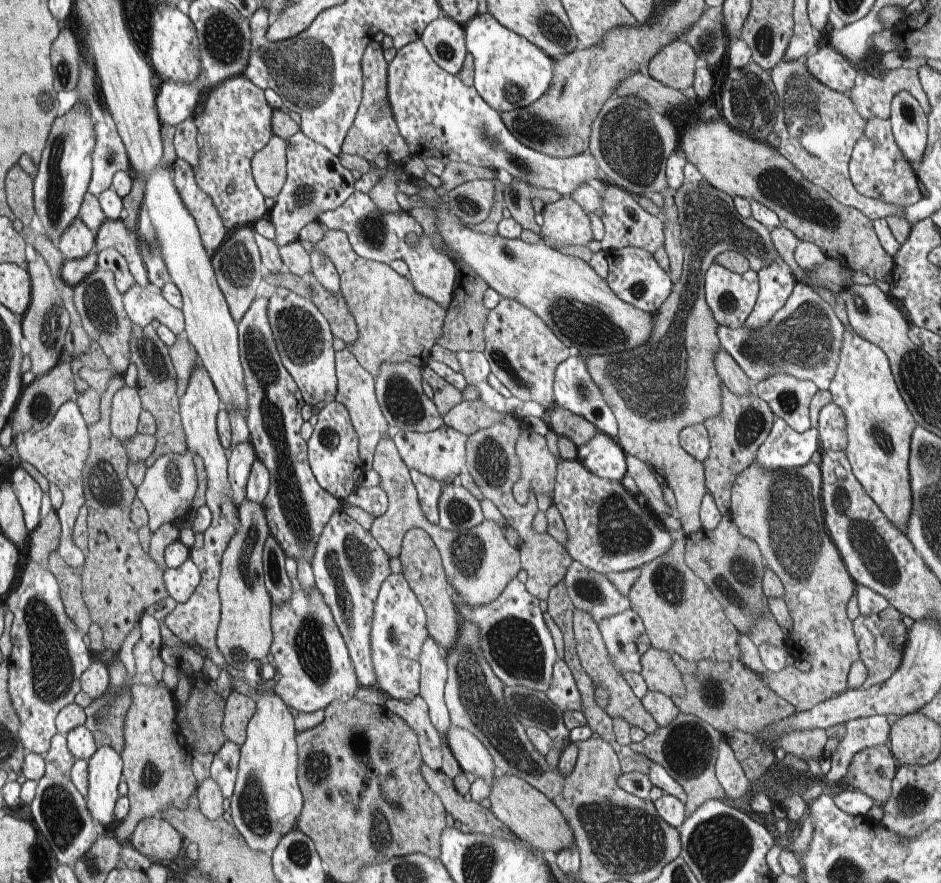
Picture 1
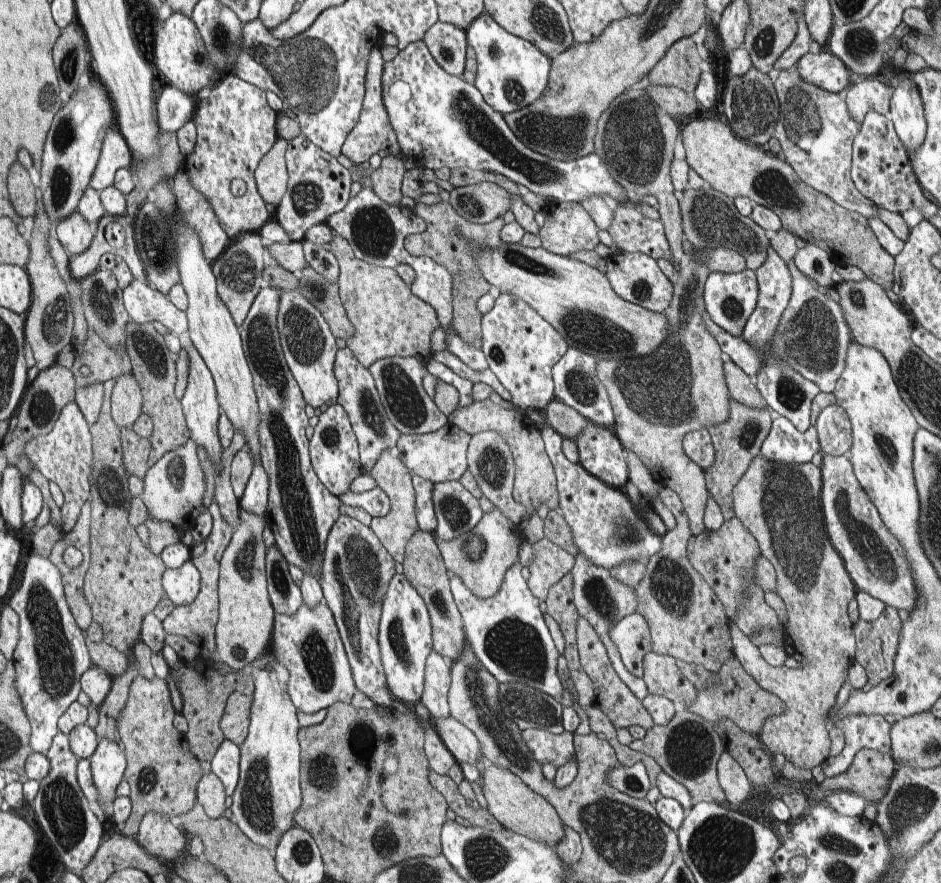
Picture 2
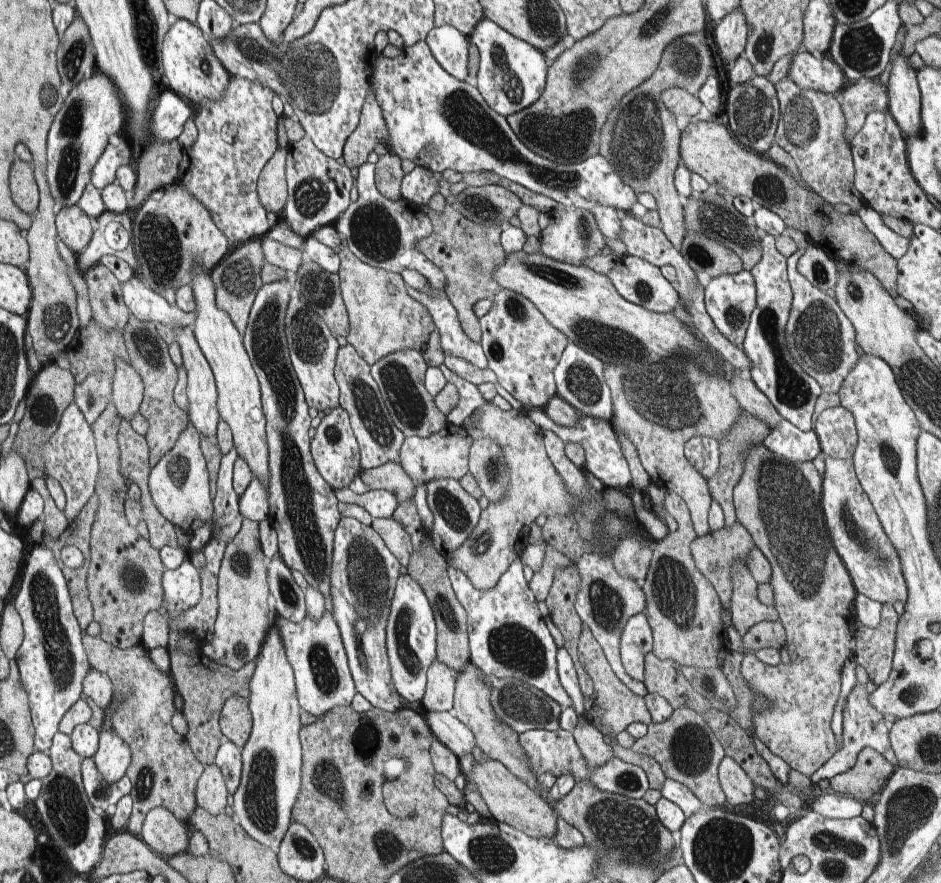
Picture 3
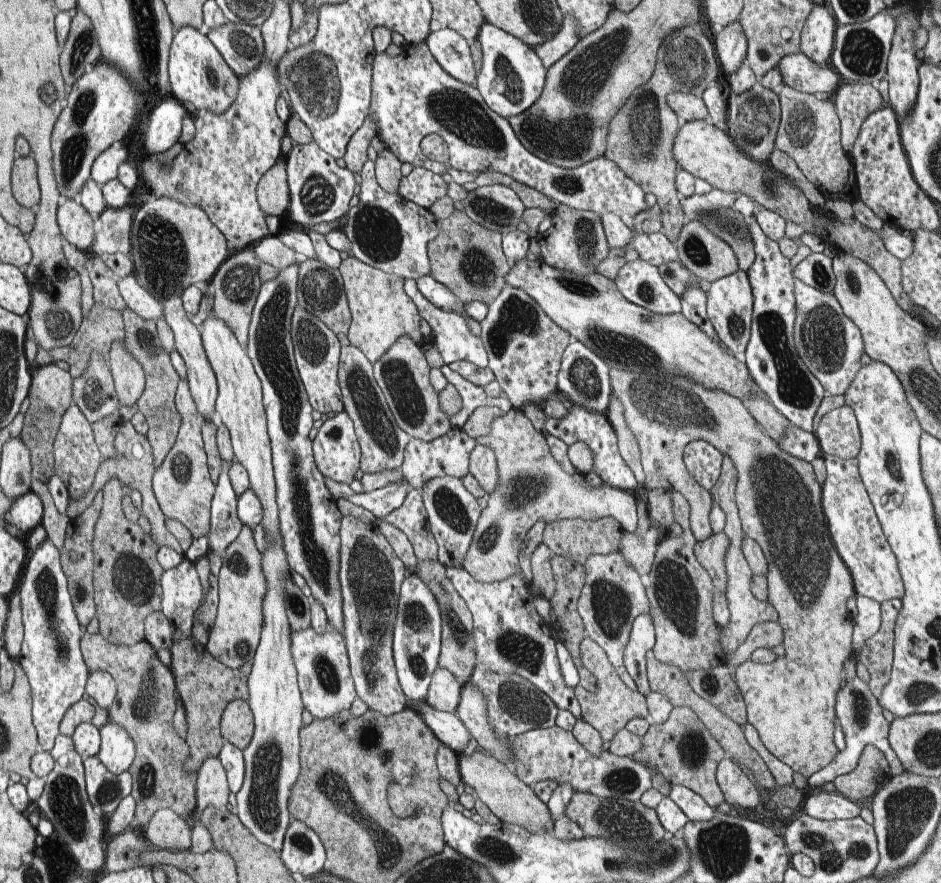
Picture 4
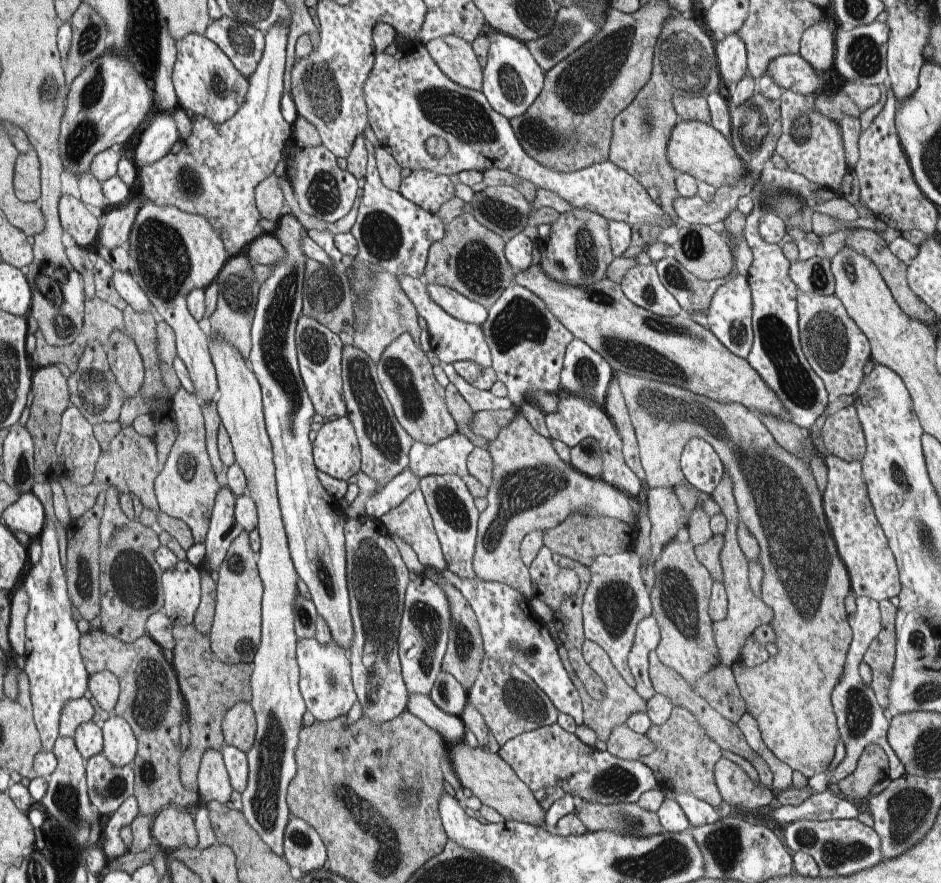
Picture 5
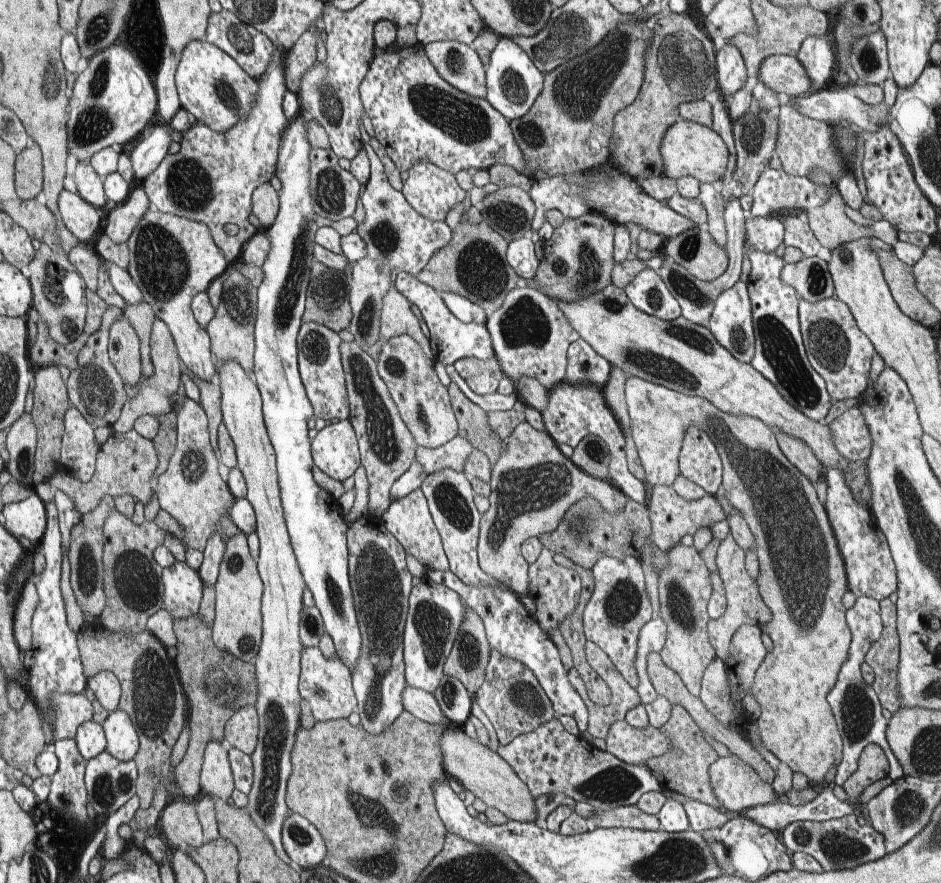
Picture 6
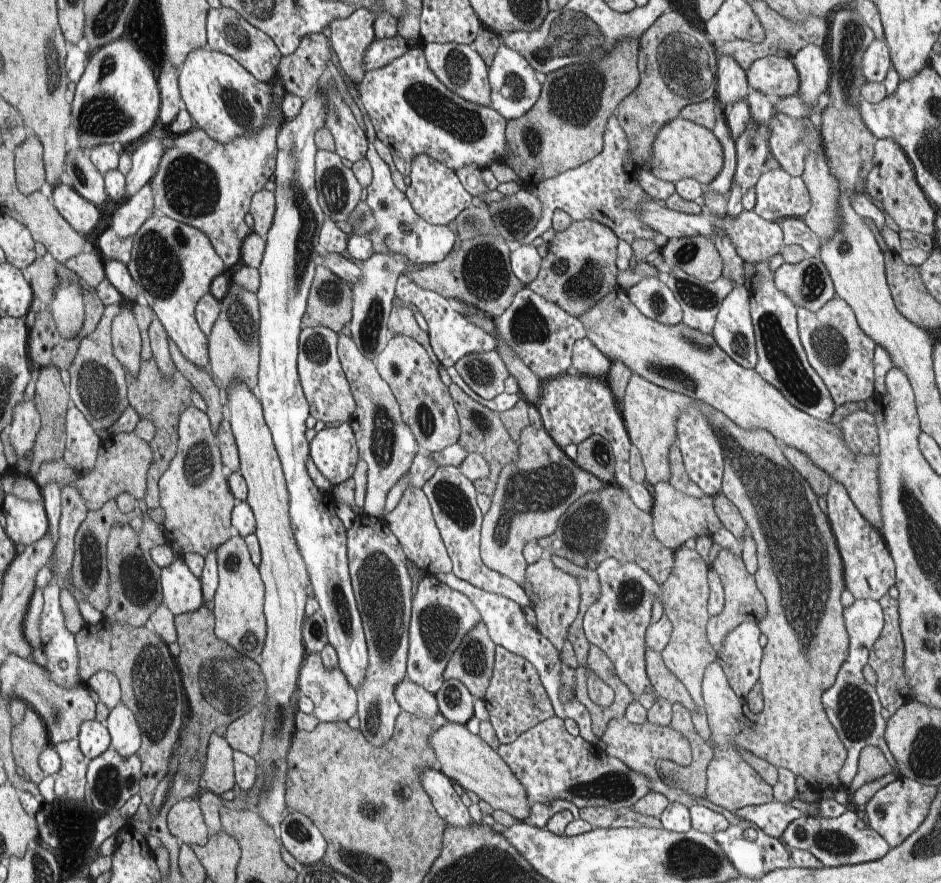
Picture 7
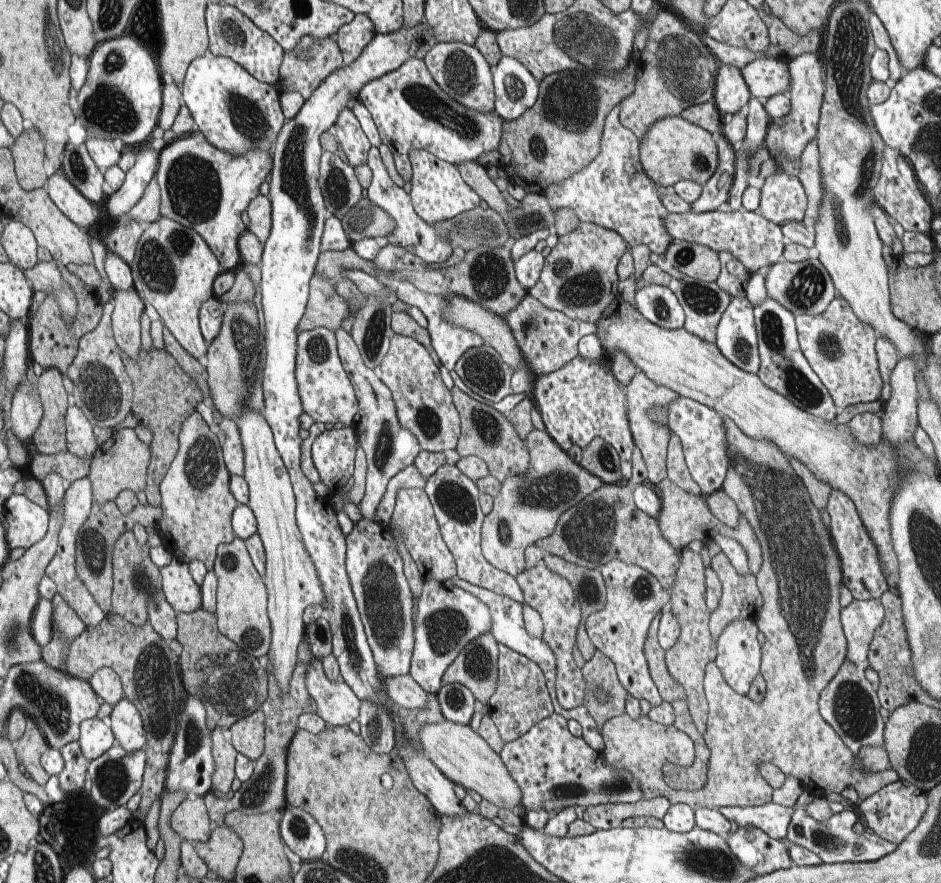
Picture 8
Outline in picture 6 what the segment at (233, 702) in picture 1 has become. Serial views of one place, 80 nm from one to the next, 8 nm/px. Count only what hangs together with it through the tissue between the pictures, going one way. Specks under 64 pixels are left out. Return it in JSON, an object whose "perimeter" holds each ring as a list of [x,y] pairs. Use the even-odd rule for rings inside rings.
{"perimeter":[[[255,705],[241,708],[225,724],[225,744],[251,755],[256,750],[259,733],[259,716]]]}

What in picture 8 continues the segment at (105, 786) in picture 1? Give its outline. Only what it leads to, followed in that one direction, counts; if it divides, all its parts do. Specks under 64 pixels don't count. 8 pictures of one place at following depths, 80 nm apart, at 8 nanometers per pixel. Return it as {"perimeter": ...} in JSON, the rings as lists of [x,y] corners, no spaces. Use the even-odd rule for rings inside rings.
{"perimeter":[[[122,697],[114,705],[110,718],[117,744],[126,752],[142,749],[147,743],[148,736],[142,723],[141,712],[131,700]]]}

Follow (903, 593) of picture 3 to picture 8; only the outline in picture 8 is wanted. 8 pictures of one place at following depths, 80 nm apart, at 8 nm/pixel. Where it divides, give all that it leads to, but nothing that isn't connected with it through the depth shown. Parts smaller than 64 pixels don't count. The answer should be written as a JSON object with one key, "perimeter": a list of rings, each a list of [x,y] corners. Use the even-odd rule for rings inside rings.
{"perimeter":[[[832,490],[827,511],[831,518],[829,533],[841,562],[843,584],[850,589],[854,599],[880,599],[888,591],[889,584],[883,573],[879,552],[860,520],[855,504],[843,492]]]}

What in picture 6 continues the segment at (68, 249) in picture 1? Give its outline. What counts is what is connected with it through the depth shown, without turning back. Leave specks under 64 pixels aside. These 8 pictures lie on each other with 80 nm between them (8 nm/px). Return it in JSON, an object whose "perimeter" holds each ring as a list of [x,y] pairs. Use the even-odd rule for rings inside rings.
{"perimeter":[[[63,188],[57,198],[57,205],[61,222],[79,239],[81,245],[96,234],[100,226],[100,216],[94,205],[85,201],[79,193],[72,193]]]}

